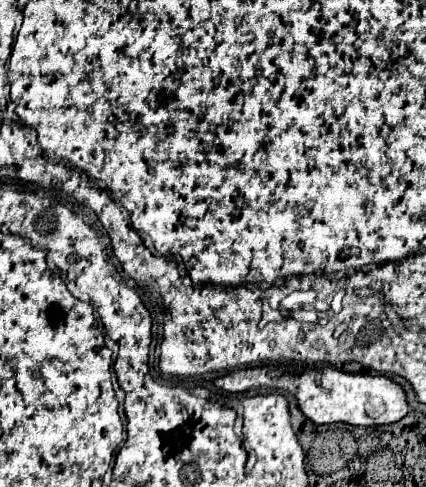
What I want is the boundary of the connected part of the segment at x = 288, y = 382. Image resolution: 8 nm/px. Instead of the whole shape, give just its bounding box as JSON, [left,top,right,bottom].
[273,368,409,426]

